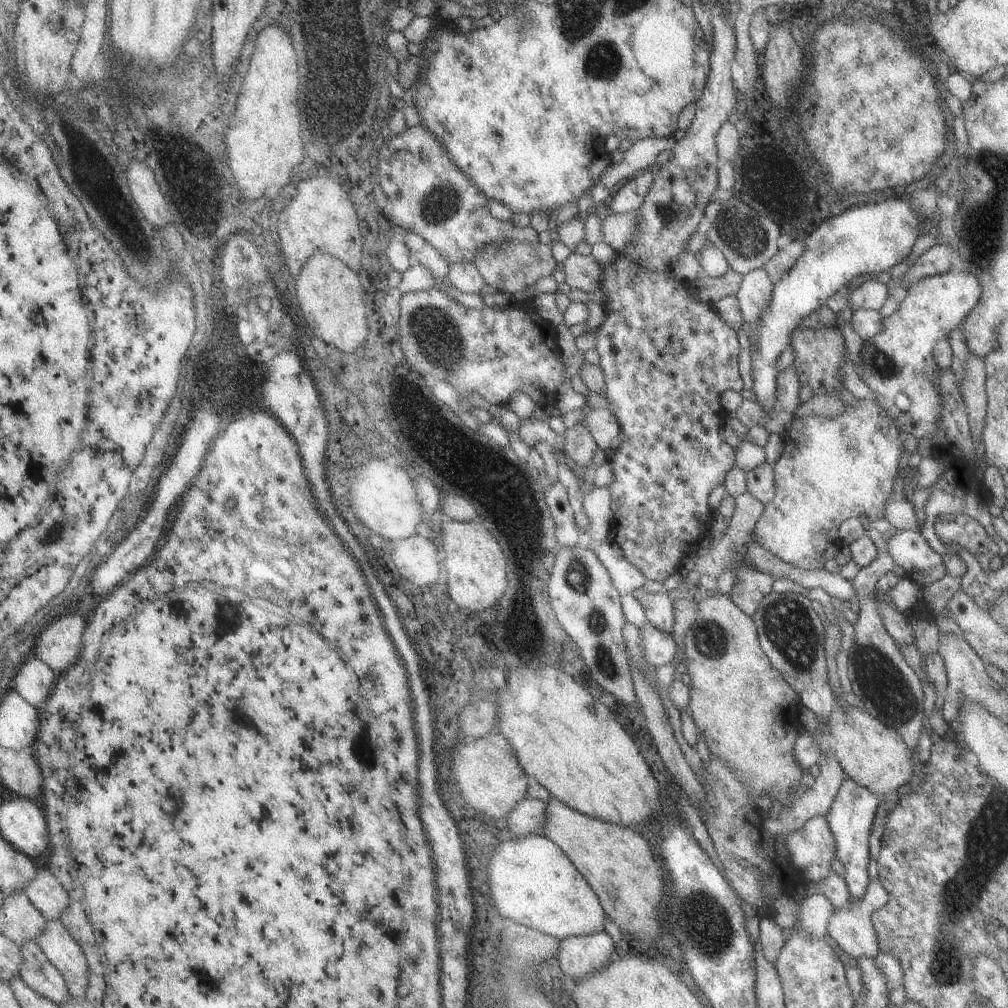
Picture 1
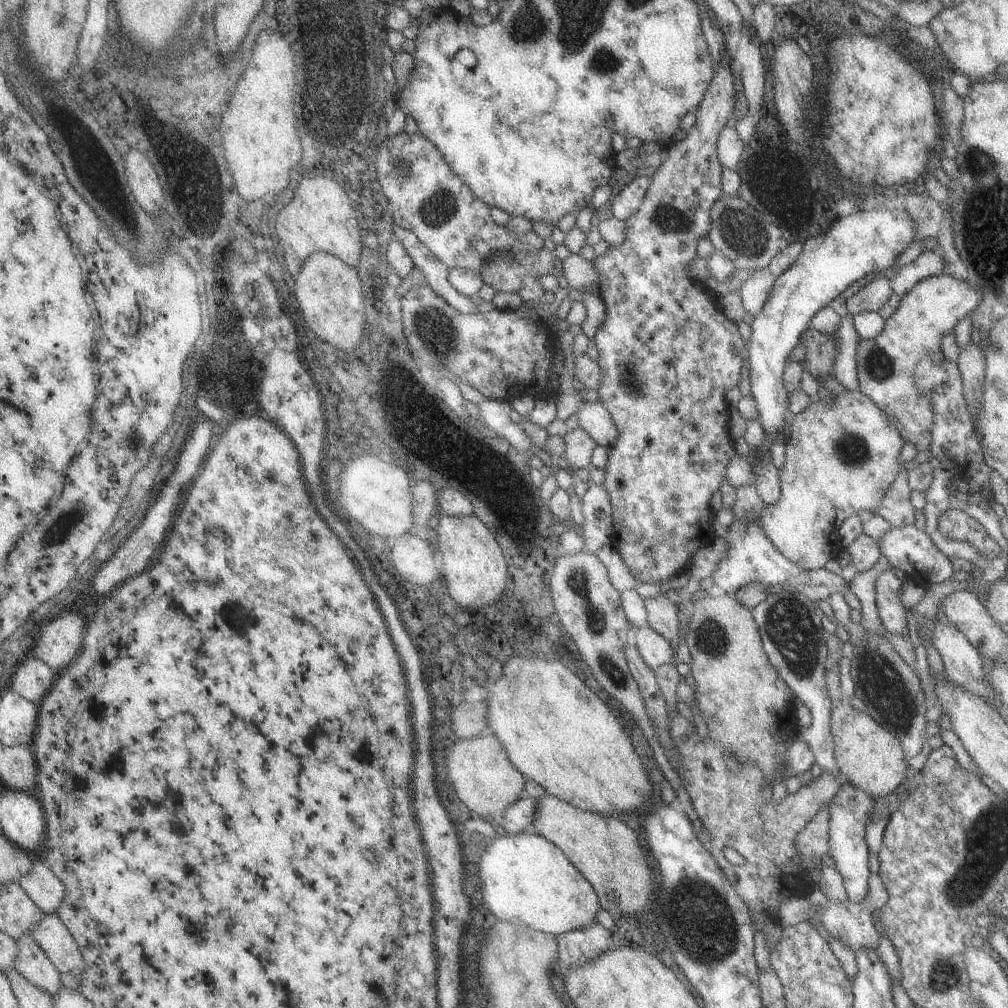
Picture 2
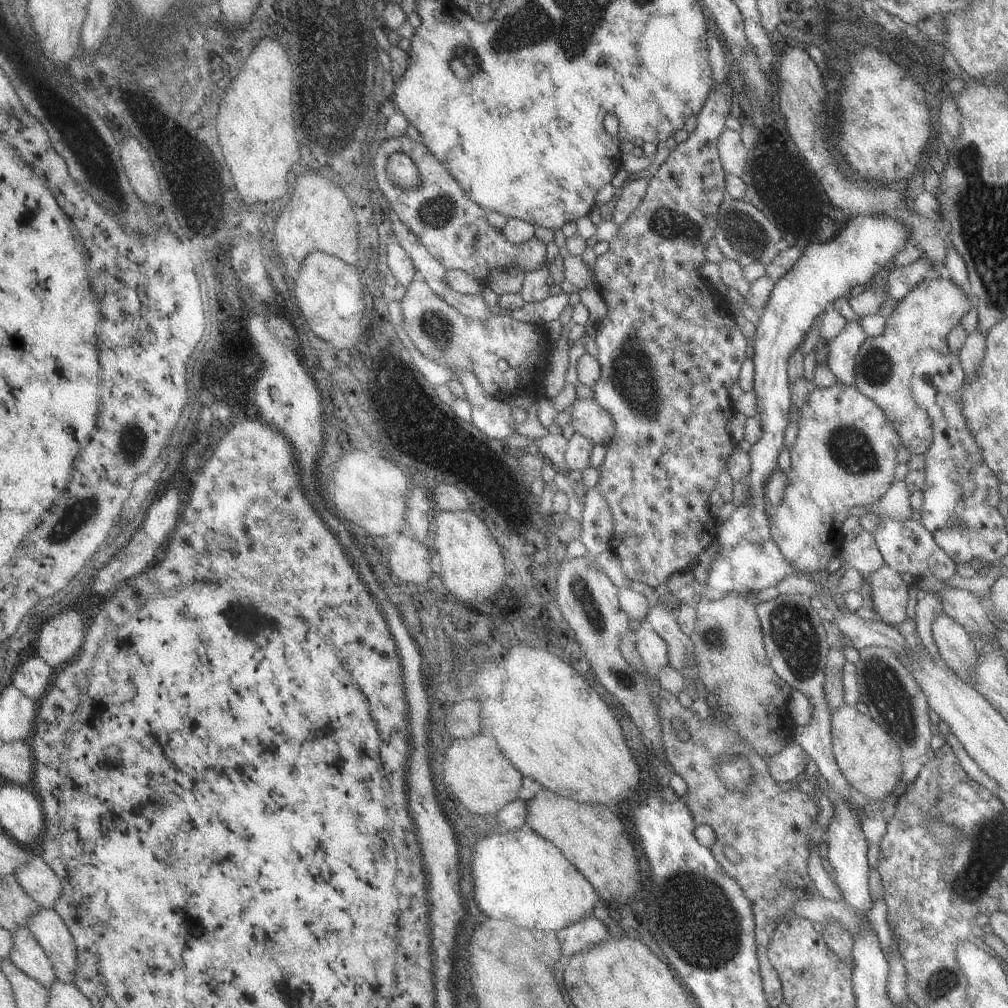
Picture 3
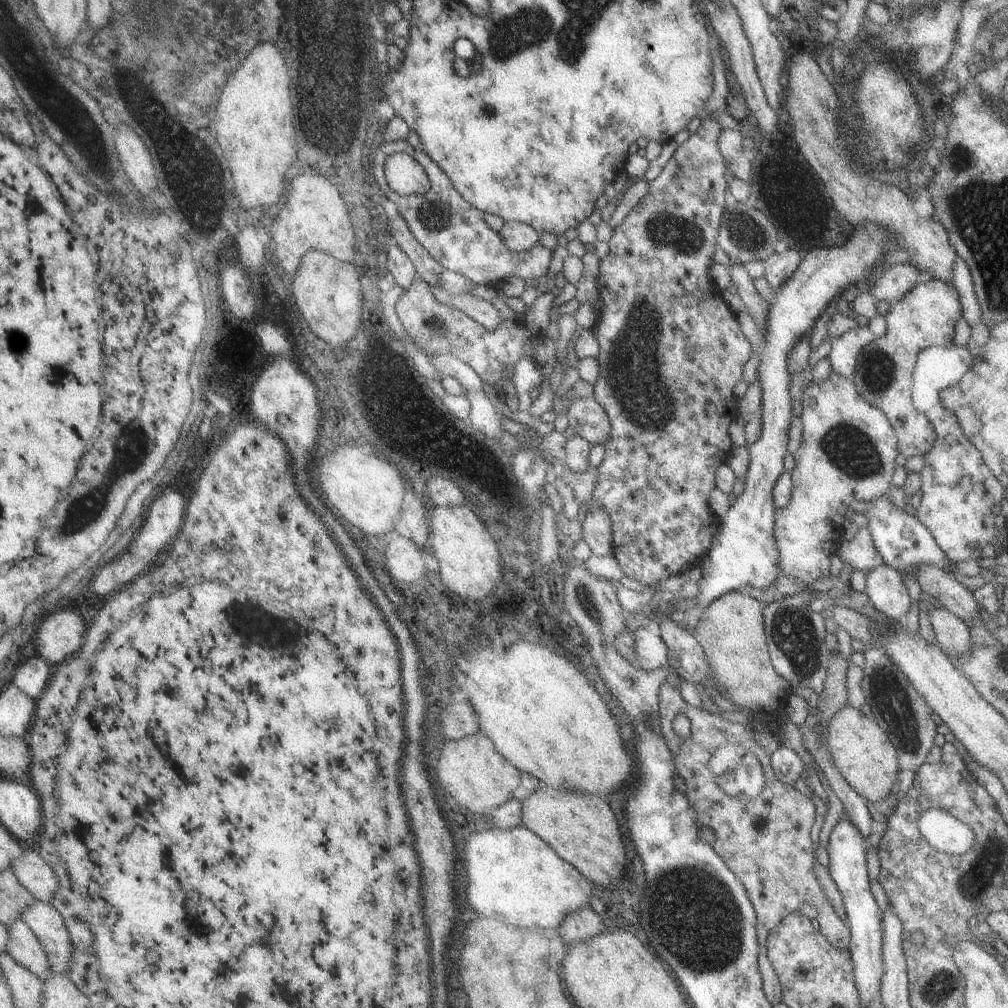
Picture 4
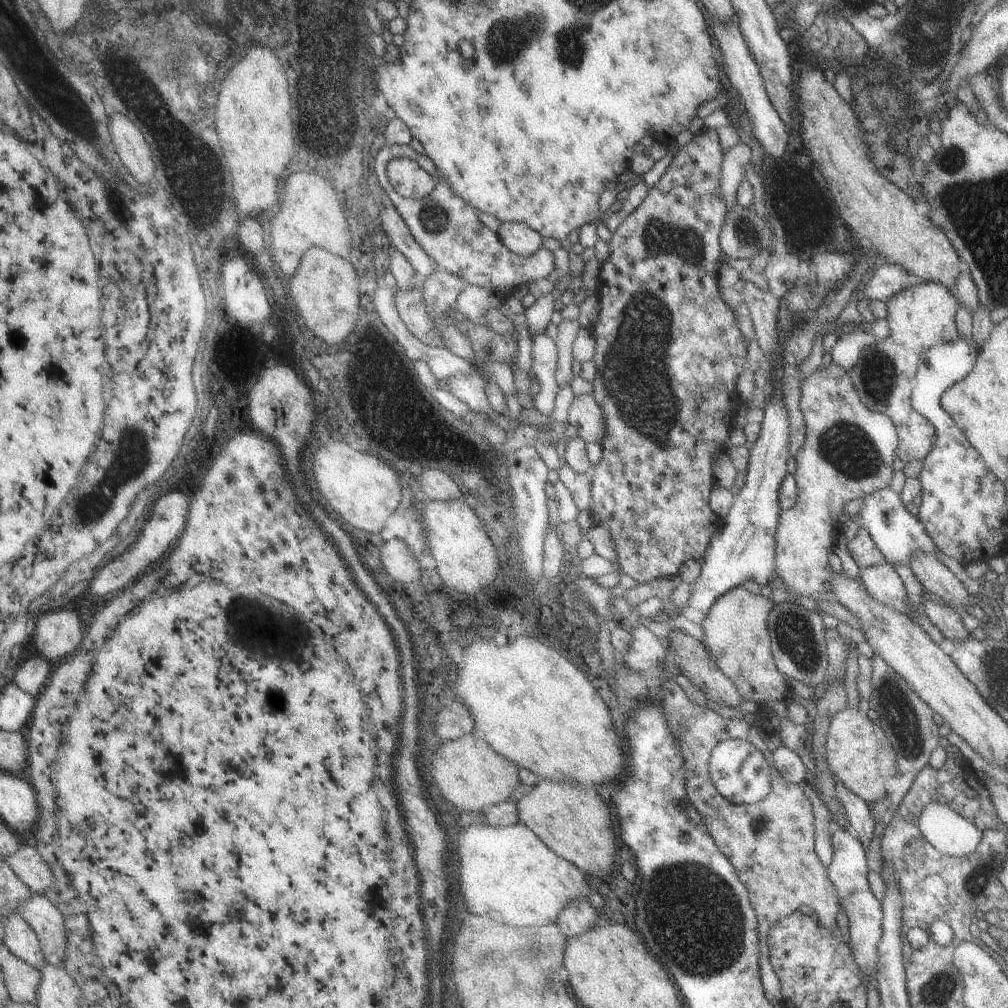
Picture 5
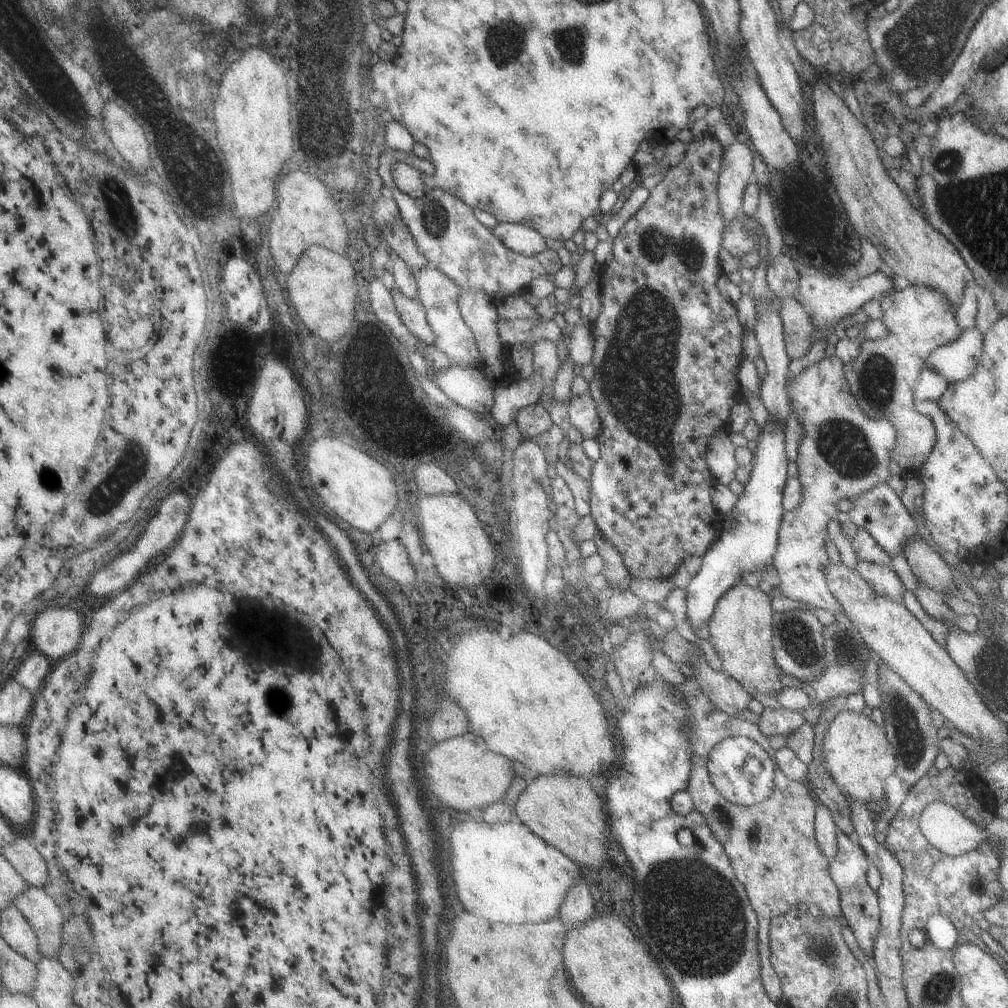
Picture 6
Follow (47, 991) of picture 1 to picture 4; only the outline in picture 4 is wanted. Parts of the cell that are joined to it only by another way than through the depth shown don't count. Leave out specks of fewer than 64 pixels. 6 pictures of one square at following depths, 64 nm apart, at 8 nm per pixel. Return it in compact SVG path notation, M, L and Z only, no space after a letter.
M21 918L14 920L8 930L8 954L24 968L28 968L34 976L46 980L50 972L49 962L36 935Z

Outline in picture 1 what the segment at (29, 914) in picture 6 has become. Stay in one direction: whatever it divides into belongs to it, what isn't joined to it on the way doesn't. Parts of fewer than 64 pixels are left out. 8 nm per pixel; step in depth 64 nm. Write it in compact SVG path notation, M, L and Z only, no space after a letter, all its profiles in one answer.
M59 920L46 921L44 932L35 941L63 976L69 994L77 999L86 999L90 976L89 962L68 929Z

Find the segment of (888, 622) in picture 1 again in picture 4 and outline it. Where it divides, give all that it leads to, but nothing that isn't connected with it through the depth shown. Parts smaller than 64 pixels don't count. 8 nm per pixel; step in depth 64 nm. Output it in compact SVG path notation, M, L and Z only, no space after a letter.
M883 563L866 574L866 591L874 609L891 620L904 621L911 610L911 598L898 570Z

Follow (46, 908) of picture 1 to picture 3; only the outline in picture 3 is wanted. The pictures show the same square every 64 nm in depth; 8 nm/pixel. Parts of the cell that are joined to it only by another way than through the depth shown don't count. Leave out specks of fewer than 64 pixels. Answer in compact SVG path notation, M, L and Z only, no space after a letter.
M32 854L30 860L16 870L15 877L39 908L54 909L56 900L62 894L63 886L60 877L41 856Z

